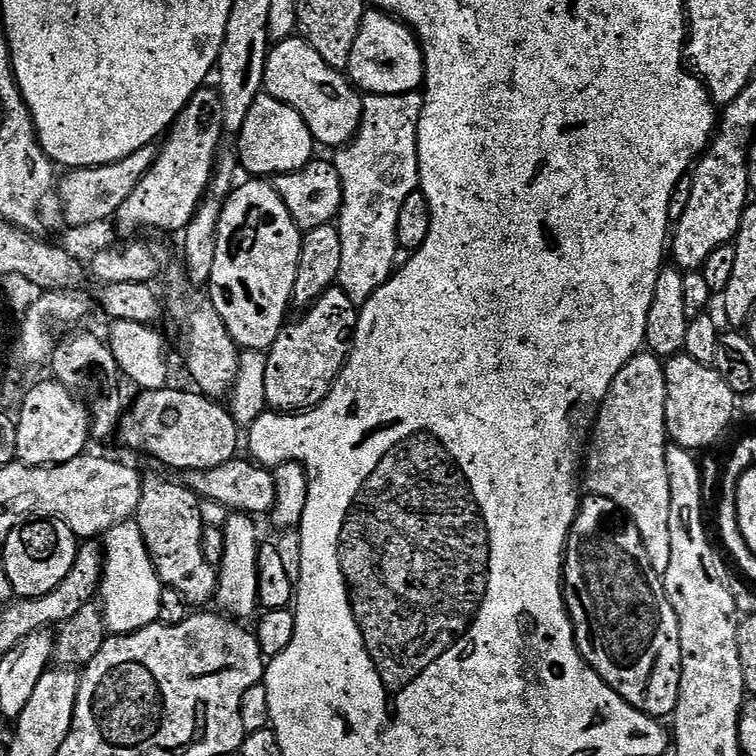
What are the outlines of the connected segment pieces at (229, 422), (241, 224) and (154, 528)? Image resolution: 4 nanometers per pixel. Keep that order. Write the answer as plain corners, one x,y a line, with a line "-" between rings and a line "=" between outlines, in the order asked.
169,386
153,392
141,391
136,401
131,401
130,407
120,419
118,439
128,448
137,448
140,452
149,452
160,464
168,468
177,468
181,474
197,472
198,470
214,470
214,466
222,466
226,462
237,459
242,448
242,429
234,422
223,403
203,396
197,390
183,392
180,388
=
250,178
233,189
224,203
216,224
214,265
211,267
211,309
220,317
237,345
245,351
267,351
283,328
286,312
292,304
294,282
297,281
298,259
301,258
303,232
290,217
275,185
262,178
=
145,475
134,517
136,525
142,530
146,550
161,585
178,590
178,594
182,594
189,606
211,605
216,595
218,572
214,565
206,562
202,550
206,525
200,517
200,501
200,497
187,483
175,484
174,481
163,480
160,476

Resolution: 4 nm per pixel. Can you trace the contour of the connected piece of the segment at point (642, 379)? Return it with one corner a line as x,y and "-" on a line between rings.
641,350
618,370
610,390
598,406
590,443
586,448
587,491
610,498
638,526
648,566
662,574
670,566
670,482
666,474
666,450
670,443
666,426
666,386
660,357

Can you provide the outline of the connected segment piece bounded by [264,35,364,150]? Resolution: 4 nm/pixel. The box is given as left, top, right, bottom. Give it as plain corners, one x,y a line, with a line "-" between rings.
294,35
289,40
277,40
269,47
264,66
264,92
273,96
275,100
280,100
283,104
288,104
294,110
298,110
298,114
302,114
313,141
317,145
325,144
326,147
332,148
331,150
340,150
356,137
364,109
361,93
343,71
331,68
320,57
318,50
314,50
314,46
301,40
299,35

